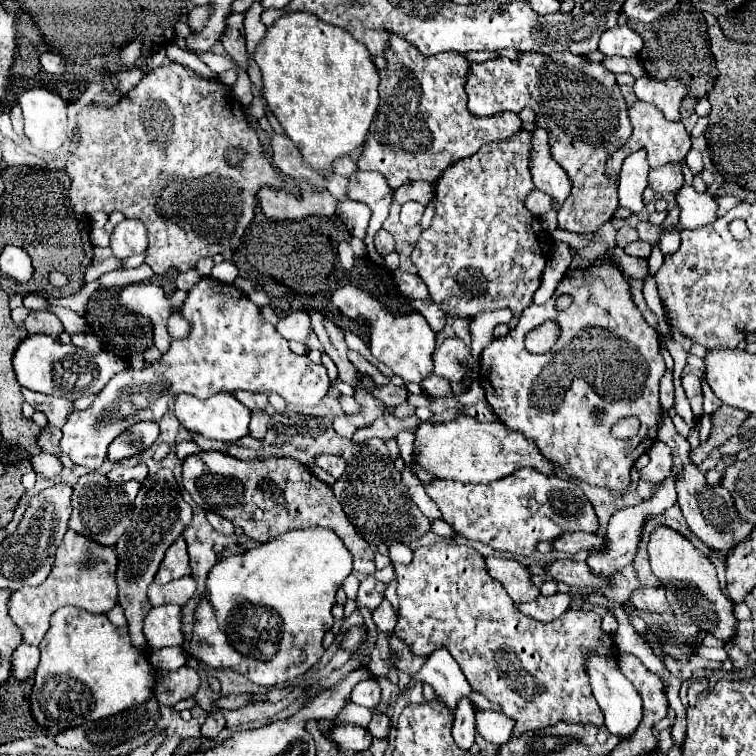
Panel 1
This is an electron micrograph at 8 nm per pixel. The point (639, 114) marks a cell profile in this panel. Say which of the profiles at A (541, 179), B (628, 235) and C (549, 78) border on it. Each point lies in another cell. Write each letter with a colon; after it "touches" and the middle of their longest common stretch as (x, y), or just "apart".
A: apart
B: apart
C: touches (618, 148)

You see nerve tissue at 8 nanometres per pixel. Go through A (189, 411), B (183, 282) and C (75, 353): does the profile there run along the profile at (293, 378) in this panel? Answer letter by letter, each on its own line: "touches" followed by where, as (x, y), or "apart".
A: touches (200, 398)
B: touches (194, 284)
C: touches (112, 378)

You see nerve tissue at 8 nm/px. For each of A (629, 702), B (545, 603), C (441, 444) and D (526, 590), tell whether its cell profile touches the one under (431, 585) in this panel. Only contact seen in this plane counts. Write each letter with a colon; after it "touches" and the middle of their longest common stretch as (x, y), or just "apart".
A: touches (591, 685)
B: touches (535, 618)
C: apart
D: touches (499, 580)

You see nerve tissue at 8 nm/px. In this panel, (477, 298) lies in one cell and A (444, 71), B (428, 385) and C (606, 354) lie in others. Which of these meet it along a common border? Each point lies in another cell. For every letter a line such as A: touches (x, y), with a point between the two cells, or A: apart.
A: touches (476, 152)
B: apart
C: touches (523, 310)

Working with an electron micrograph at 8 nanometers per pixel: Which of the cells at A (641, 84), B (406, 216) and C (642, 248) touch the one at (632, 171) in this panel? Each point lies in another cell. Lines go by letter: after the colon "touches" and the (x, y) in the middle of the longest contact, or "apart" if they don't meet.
A: apart
B: apart
C: apart

